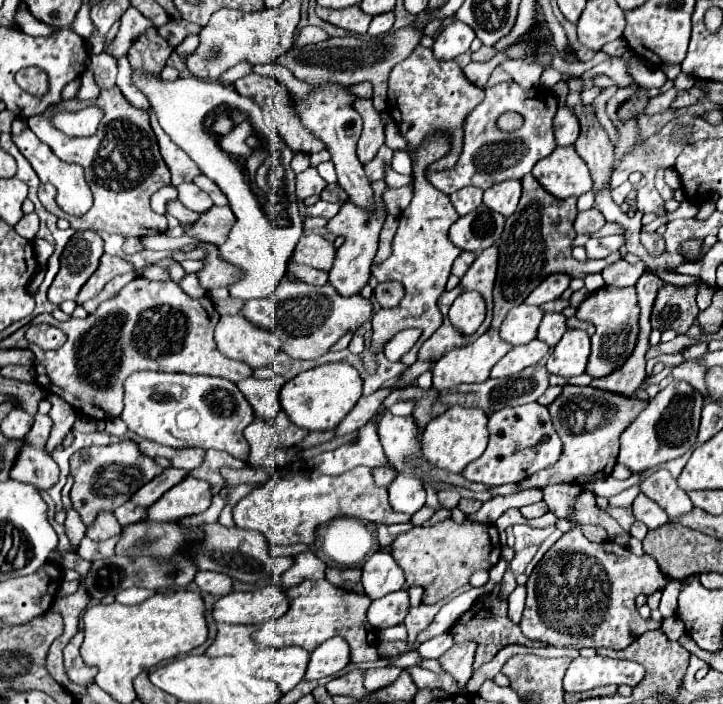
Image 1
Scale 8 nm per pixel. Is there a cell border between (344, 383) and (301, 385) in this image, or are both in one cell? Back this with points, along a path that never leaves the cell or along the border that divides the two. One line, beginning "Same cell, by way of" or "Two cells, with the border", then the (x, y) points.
Same cell, by way of (323, 385)

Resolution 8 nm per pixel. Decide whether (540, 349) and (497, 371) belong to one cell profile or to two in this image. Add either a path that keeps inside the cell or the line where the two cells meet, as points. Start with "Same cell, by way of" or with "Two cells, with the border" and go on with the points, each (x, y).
Same cell, by way of (519, 361)

